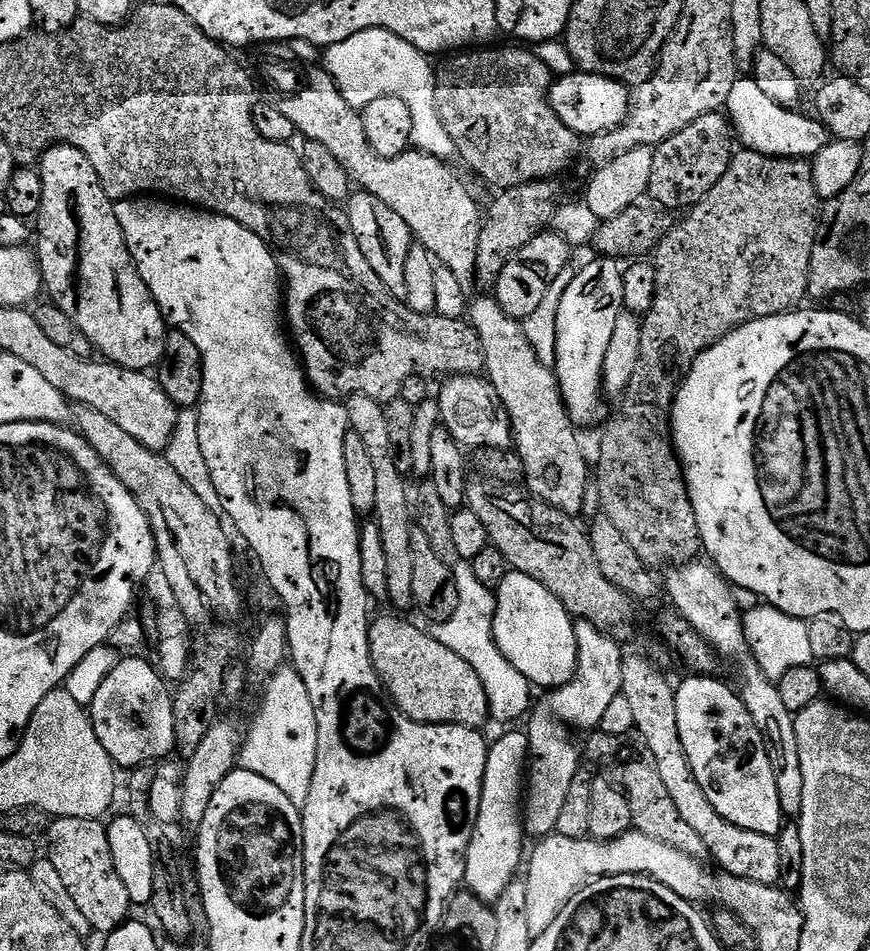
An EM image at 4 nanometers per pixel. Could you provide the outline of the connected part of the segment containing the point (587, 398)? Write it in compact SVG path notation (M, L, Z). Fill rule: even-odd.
M595 258L583 269L577 271L574 282L566 286L566 294L562 294L562 306L558 306L558 342L556 343L556 363L554 371L572 423L583 424L601 423L600 415L604 412L605 393L602 391L602 377L606 362L606 346L610 346L610 334L614 334L614 322L618 322L622 311L620 281L622 279L622 264L616 258Z

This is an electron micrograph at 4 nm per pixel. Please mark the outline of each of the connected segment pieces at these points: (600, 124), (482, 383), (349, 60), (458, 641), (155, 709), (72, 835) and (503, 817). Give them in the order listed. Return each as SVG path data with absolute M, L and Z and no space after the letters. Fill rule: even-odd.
M573 71L571 76L561 76L552 85L552 91L548 94L548 101L552 109L570 130L574 130L581 138L591 138L605 132L613 132L625 118L628 117L630 107L630 92L625 85L618 80L611 80L605 76L592 76L589 72Z
M450 376L438 393L440 402L440 422L443 428L450 430L450 434L465 450L479 450L481 448L513 447L512 419L506 410L500 407L498 394L492 388L487 378L474 376Z
M371 28L354 34L354 38L346 38L346 42L327 45L325 52L328 53L322 61L323 67L334 78L338 90L352 108L363 110L377 98L402 98L410 106L411 117L414 118L413 145L431 156L452 158L448 156L457 155L454 142L440 123L436 105L436 72L425 53L381 28Z
M460 562L454 568L456 574L456 585L458 586L458 610L446 618L446 622L432 624L430 631L442 646L450 646L458 658L470 662L470 667L474 669L474 674L482 678L482 686L486 689L488 699L488 714L493 721L504 724L500 726L512 726L515 720L523 721L529 715L533 707L532 692L533 685L529 684L528 679L498 650L498 642L494 638L494 614L496 613L496 594L495 591L482 582L478 582L474 574L471 563Z
M132 658L121 659L111 670L90 705L98 742L106 746L106 754L110 754L113 764L124 770L153 763L152 748L162 747L164 736L171 737L174 732L173 693L170 688L168 692L164 676L144 660L128 659Z
M61 816L49 823L46 840L52 843L52 865L58 869L78 910L82 910L86 922L90 922L93 933L107 934L122 926L129 919L131 912L128 911L133 911L134 905L130 894L126 894L122 878L118 878L118 870L114 870L107 827L100 820Z
M504 730L500 737L495 741L494 739L488 745L488 757L486 758L486 770L484 771L484 781L482 782L482 802L478 806L478 818L476 819L476 825L474 826L474 834L470 838L470 846L468 847L468 853L466 854L466 870L464 871L464 884L467 891L473 892L474 895L483 900L486 904L495 905L498 898L502 898L502 894L506 890L506 886L509 882L517 879L519 870L522 868L522 861L526 856L526 848L524 852L524 840L526 841L526 833L524 831L524 818L522 815L522 797L526 792L526 769L528 761L530 759L528 754L528 734L527 731L520 730L520 732L512 732L516 730Z

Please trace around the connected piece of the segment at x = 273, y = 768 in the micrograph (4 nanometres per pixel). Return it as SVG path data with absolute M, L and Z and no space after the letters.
M285 666L267 677L264 697L260 700L260 709L252 720L252 725L246 728L243 744L240 745L239 767L247 772L266 778L266 782L274 782L294 806L303 810L306 798L310 794L310 782L314 778L314 762L318 754L318 722L314 718L314 702L310 702L310 693L306 691L306 682L296 673L296 669Z

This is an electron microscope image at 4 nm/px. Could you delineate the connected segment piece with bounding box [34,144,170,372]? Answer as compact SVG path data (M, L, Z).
M54 144L40 157L38 171L42 178L42 206L34 217L34 252L40 262L40 279L46 296L48 292L47 299L57 304L62 314L86 334L105 361L135 372L155 369L166 354L170 328L146 282L142 282L142 274L138 274L118 222L115 203L100 184L90 158L69 144Z

